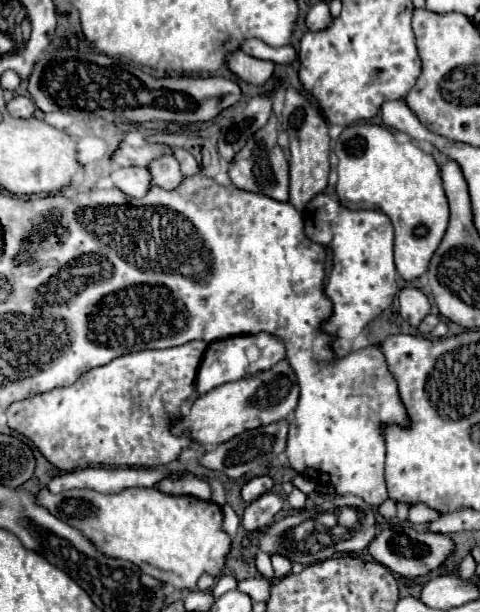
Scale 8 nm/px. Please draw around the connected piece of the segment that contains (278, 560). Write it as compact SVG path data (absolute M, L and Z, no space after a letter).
M272 555L272 565L274 565L274 573L276 577L284 577L290 573L292 569L292 561L284 555Z

